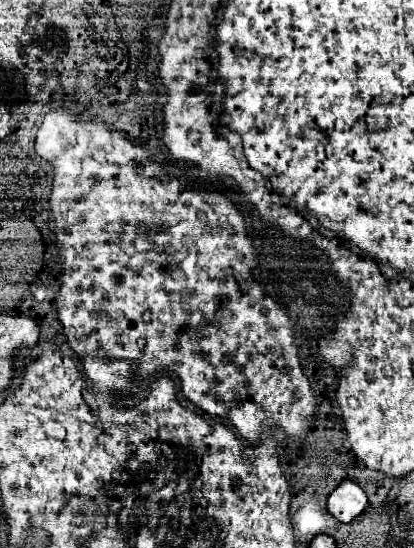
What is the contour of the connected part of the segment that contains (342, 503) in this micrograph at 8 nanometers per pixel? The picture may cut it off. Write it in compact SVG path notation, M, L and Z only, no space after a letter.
M344 480L330 496L328 496L328 512L338 520L338 522L352 522L368 504L366 492L350 482Z

